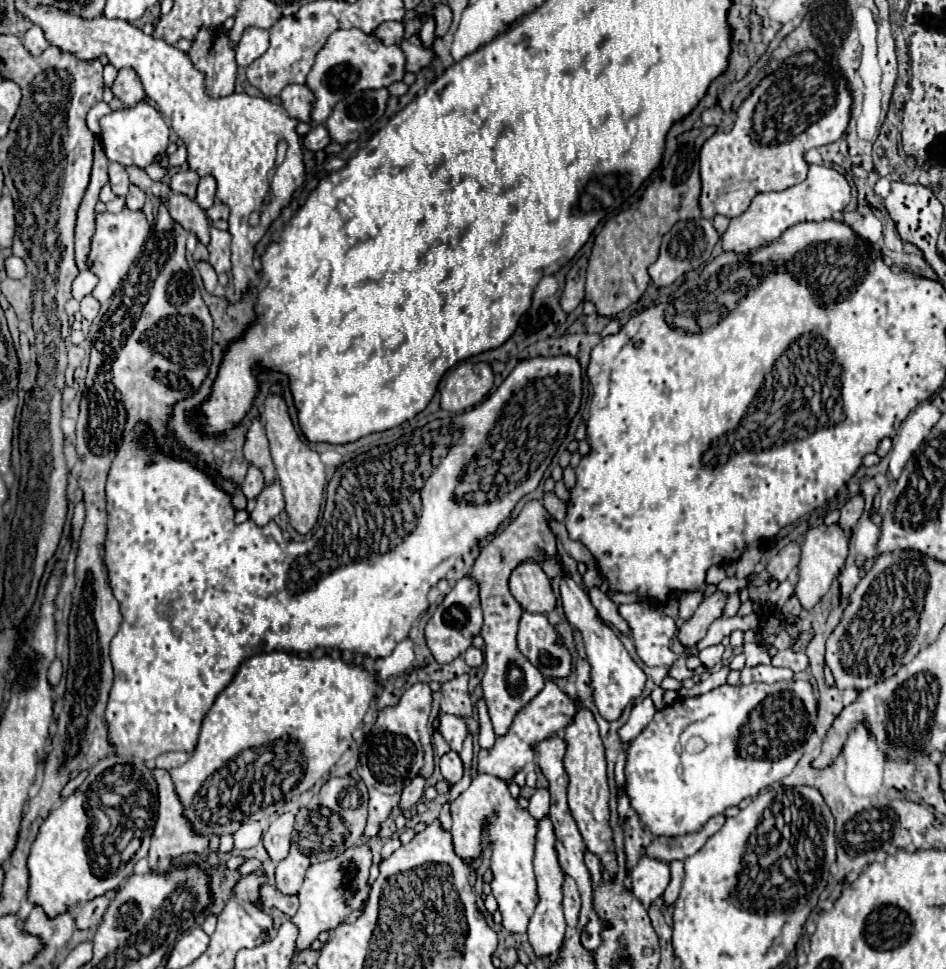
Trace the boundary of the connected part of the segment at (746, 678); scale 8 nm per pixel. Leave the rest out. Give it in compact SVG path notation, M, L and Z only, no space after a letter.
M754 666L744 668L740 676L740 684L752 684L752 682L778 682L778 680L792 680L794 672L790 668L774 668L774 666Z

